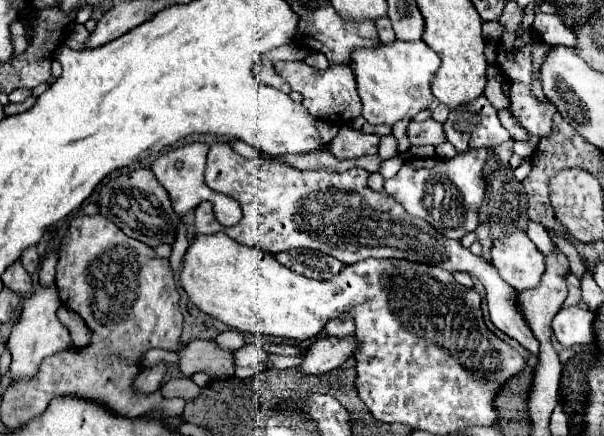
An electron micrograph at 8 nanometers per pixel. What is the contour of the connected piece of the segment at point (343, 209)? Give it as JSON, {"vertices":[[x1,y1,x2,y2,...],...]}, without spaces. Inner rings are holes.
{"vertices":[[212,144,206,162,206,184,214,192,236,198,242,206,244,218,240,224,226,228,212,216,212,206,200,204,196,208,196,234,224,232,238,244,256,246,262,252,278,254,290,250,318,250,338,258,342,264,356,264,366,258,396,258,432,264,448,272,468,272,476,276,488,290,488,310,492,324,506,336,518,340,530,354,538,352,538,340,524,324,514,290,500,280,496,268,462,248,458,240,450,240,434,230,426,220,410,216,388,192,372,190,368,186,368,172,352,168,334,172,328,168,298,170,280,160,244,158,228,144]]}

